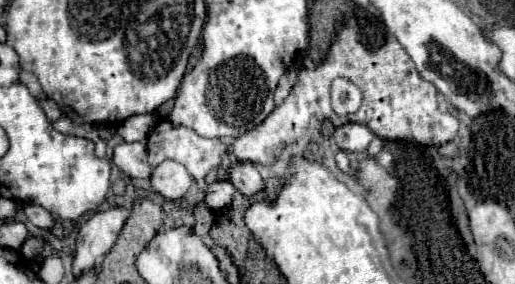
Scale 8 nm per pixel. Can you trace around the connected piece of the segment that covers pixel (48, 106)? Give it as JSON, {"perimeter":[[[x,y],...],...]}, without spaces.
{"perimeter":[[[45,98],[45,100],[41,100],[41,102],[39,102],[39,106],[43,108],[43,112],[45,112],[45,116],[49,118],[49,122],[55,122],[55,120],[59,120],[59,118],[61,118],[61,110],[57,108],[57,104],[55,104],[53,100]]]}

